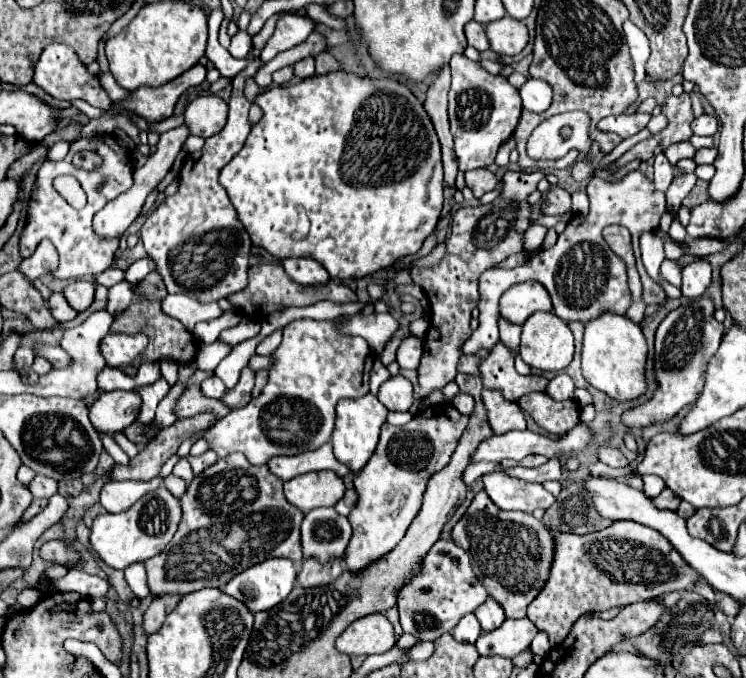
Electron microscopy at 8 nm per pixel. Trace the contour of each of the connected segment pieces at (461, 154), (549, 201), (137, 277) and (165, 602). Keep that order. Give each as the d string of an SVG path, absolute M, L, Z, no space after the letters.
M452 55L452 87L448 93L448 119L454 137L454 153L458 157L460 171L484 169L494 163L498 147L508 141L518 125L522 113L522 101L516 87L500 75L490 75L480 63L470 61L464 55Z
M552 187L550 193L546 195L546 199L542 201L542 213L544 215L562 215L568 211L572 211L570 209L570 193L560 187Z
M144 257L144 259L138 259L134 261L128 269L126 269L126 279L130 283L140 283L148 273L154 271L154 261L150 257Z
M164 595L164 597L156 597L146 615L144 615L144 631L150 635L150 633L156 633L156 629L160 629L160 625L164 623L166 615L178 605L182 595Z

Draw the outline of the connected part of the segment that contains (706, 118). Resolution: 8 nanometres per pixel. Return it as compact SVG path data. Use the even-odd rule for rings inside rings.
M700 115L692 121L694 135L714 135L718 131L718 119L714 115Z

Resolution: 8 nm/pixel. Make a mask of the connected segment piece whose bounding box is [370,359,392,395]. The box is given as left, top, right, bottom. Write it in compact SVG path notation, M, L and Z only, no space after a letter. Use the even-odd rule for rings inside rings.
M376 359L374 361L374 367L372 367L372 373L370 373L370 392L374 395L377 395L380 385L384 381L388 381L392 375L388 373L388 369Z

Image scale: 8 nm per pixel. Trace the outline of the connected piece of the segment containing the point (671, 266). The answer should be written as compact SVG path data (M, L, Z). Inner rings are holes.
M666 259L666 261L662 263L662 267L660 267L660 277L662 277L664 281L668 281L670 285L680 287L680 267L676 265L676 261Z

